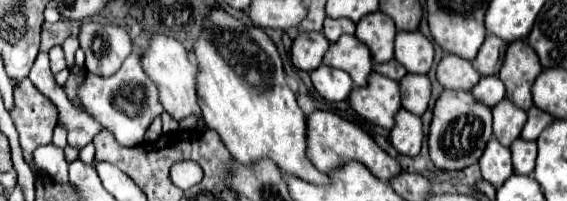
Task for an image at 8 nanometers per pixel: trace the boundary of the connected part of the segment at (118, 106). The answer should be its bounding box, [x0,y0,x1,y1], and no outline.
[80,51,164,147]

